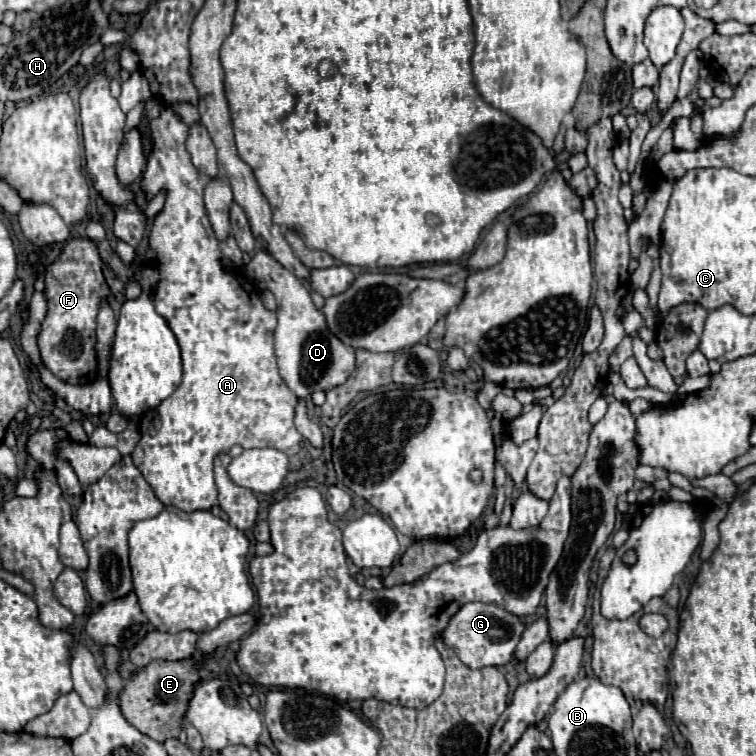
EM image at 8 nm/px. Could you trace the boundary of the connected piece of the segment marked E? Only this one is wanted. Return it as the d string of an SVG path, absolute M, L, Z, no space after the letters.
M154 660L146 668L140 668L120 690L120 710L124 718L142 734L164 742L168 738L176 738L180 734L178 720L186 712L186 704L192 696L194 684L200 680L198 676L198 660L182 660L182 662L166 662Z

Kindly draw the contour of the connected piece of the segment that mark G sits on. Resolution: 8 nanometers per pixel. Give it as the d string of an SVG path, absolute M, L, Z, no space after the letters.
M468 602L450 618L450 624L442 634L442 640L448 648L454 648L462 664L476 670L476 668L500 666L510 662L524 628L526 624L522 622L522 618L510 614L502 606L486 604L486 602Z

